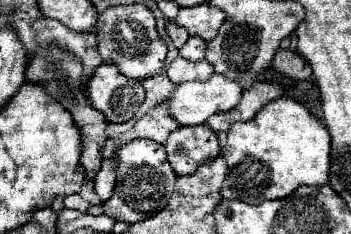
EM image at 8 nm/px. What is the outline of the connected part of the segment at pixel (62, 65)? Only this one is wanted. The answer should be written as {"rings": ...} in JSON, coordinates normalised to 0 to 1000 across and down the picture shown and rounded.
{"rings":[[[125,197],[114,214],[103,214],[103,239],[91,248],[85,282],[74,291],[74,342],[85,350],[125,350],[131,368],[131,393],[148,402],[165,436],[182,444],[188,470],[199,470],[199,487],[211,496],[211,521],[234,547],[239,564],[239,624],[234,624],[234,675],[228,675],[228,701],[245,735],[245,761],[251,769],[268,769],[274,735],[285,726],[285,701],[291,701],[291,632],[296,632],[296,607],[302,607],[302,504],[296,487],[285,487],[279,470],[268,470],[256,444],[251,444],[251,419],[234,402],[239,385],[228,385],[228,333],[234,333],[234,282],[228,265],[188,231],[182,214],[160,205],[160,197]]]}

